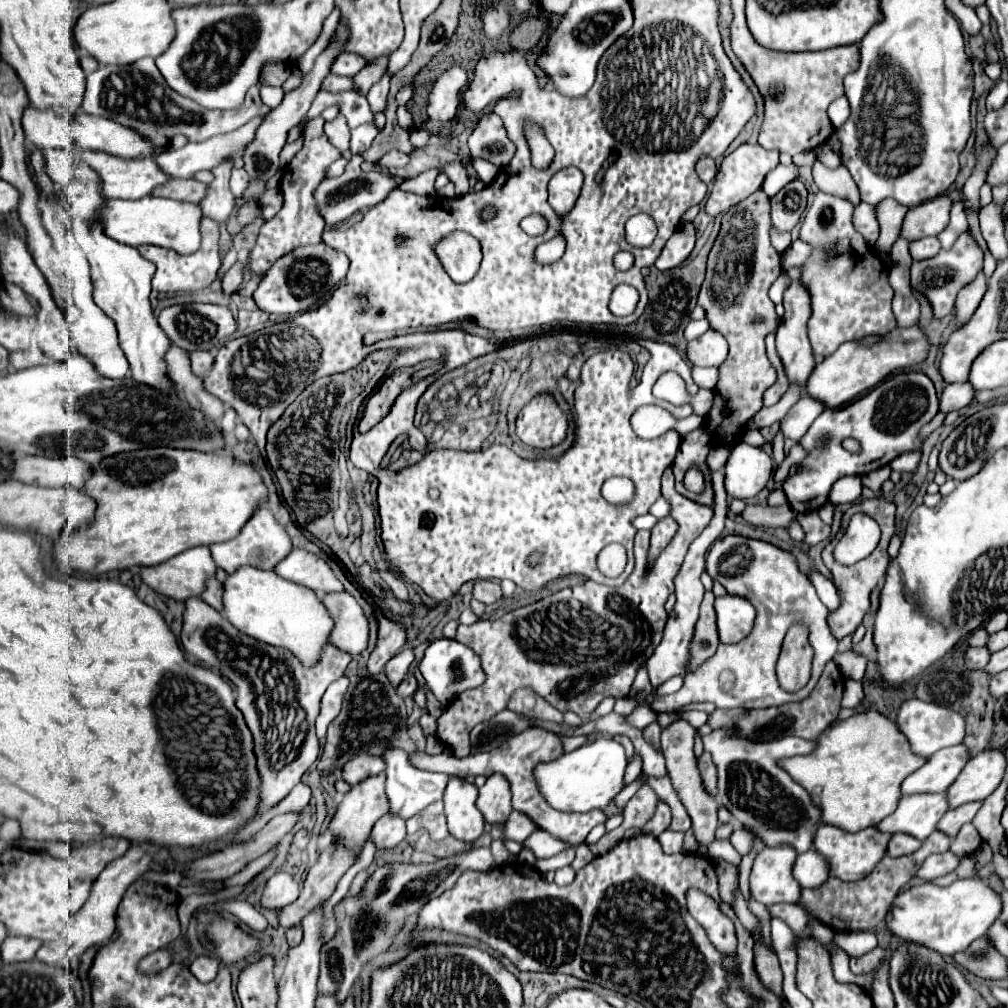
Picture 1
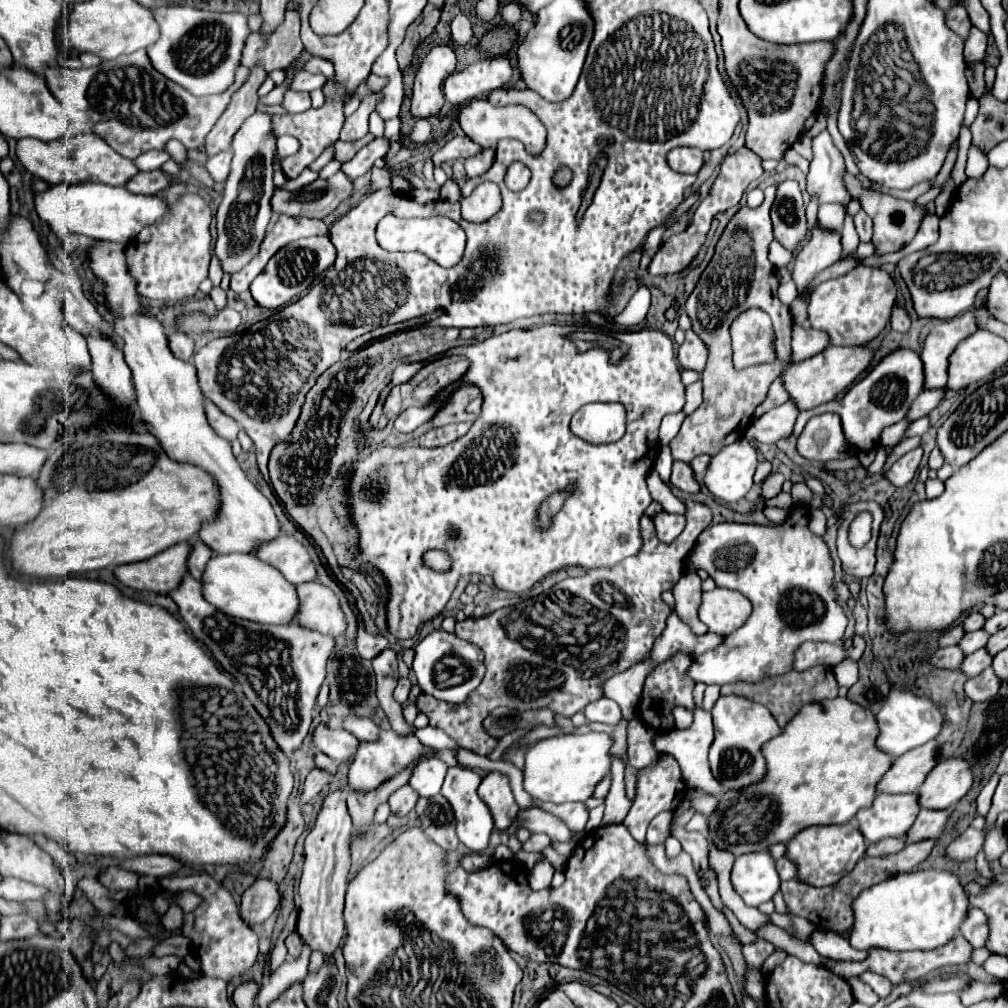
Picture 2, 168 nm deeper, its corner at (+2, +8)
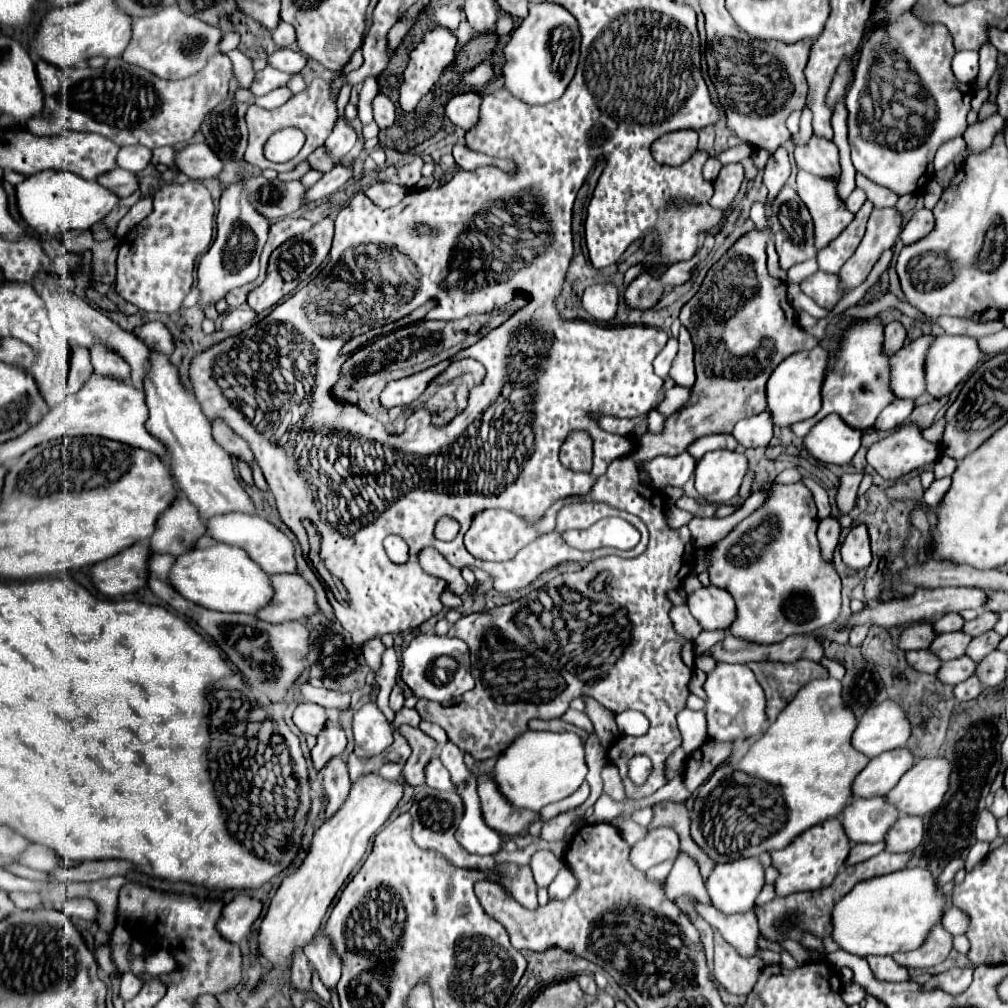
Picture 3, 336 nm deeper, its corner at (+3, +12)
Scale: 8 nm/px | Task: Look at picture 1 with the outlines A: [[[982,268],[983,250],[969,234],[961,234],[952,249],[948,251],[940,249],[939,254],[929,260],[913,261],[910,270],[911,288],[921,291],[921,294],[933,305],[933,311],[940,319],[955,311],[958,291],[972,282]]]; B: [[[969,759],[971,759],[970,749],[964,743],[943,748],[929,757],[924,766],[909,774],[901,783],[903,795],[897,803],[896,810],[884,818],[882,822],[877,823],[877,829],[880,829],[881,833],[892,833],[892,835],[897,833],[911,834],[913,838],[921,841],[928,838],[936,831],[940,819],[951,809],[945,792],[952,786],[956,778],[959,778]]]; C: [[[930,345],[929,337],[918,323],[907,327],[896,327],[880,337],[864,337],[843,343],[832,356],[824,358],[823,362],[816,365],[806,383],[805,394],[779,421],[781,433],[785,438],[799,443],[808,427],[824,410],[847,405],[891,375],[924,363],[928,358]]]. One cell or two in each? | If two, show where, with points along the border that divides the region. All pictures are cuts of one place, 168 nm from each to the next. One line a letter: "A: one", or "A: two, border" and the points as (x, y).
A: one
B: two, border (944, 793), (921, 792), (903, 795)
C: two, border (804, 394), (820, 399), (829, 407)

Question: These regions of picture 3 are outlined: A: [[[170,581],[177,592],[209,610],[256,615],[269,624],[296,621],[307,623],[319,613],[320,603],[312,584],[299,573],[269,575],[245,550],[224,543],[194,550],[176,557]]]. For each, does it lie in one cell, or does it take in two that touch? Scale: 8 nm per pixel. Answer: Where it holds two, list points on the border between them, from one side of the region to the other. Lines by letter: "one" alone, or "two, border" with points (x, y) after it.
A: two, border (271, 575), (270, 582), (275, 593), (271, 601), (256, 615)

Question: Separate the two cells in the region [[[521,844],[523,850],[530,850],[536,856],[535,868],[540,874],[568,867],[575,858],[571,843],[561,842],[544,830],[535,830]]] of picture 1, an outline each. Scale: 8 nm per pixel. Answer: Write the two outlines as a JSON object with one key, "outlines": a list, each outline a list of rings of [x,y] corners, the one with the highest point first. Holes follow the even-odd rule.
{"outlines":[[[[539,829],[532,832],[521,844],[522,849],[532,851],[536,859],[550,858],[571,847],[571,843],[561,842],[560,839]]],[[[569,847],[550,858],[536,859],[535,868],[540,874],[550,871],[558,871],[559,868],[572,865],[574,858],[575,847]]]]}

